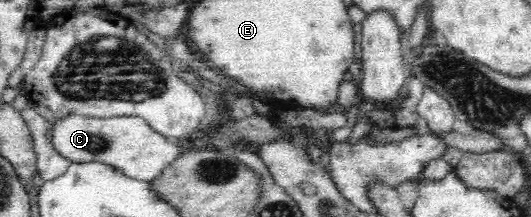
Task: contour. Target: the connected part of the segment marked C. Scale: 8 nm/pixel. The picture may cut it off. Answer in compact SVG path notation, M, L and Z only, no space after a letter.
M68 114L48 128L48 139L55 152L72 163L100 162L112 166L133 180L152 181L182 152L173 139L155 132L143 119L132 116L87 118Z

